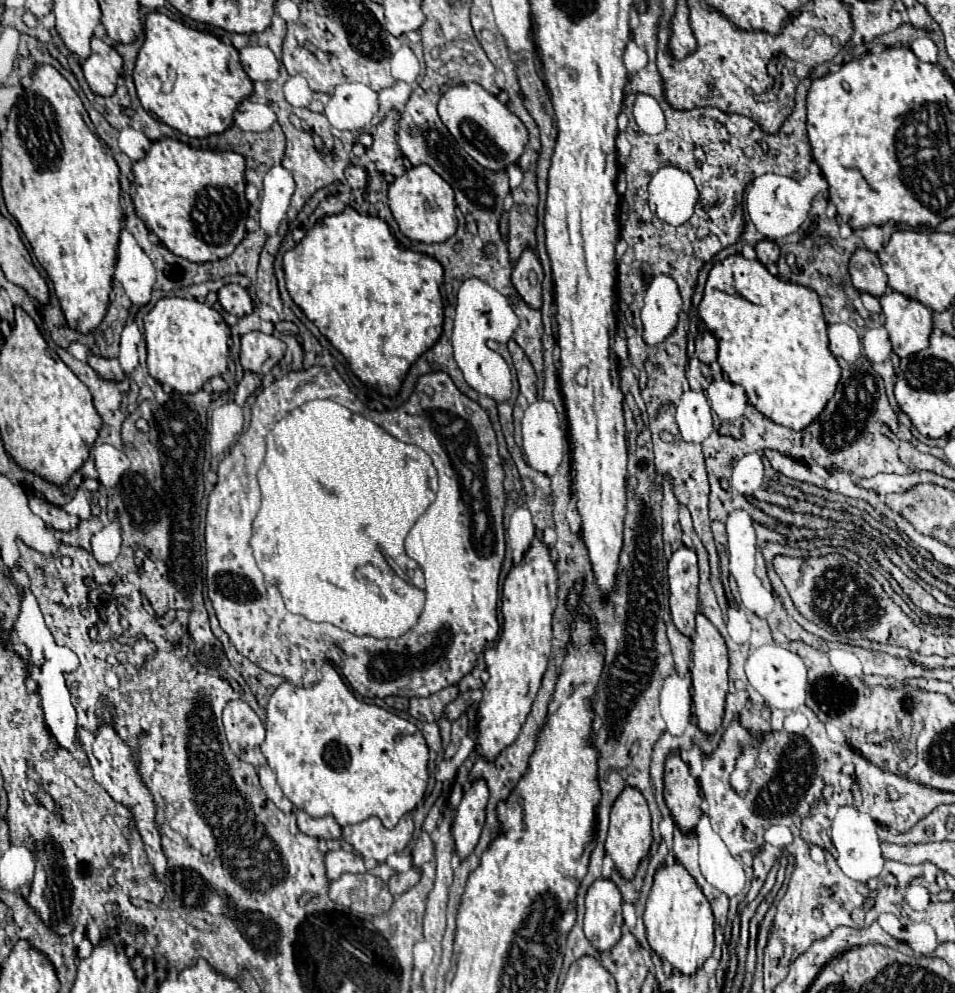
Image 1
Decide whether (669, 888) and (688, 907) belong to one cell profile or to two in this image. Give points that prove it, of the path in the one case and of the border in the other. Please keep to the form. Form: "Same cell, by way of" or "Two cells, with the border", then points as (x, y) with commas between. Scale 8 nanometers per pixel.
Same cell, by way of (678, 895)

